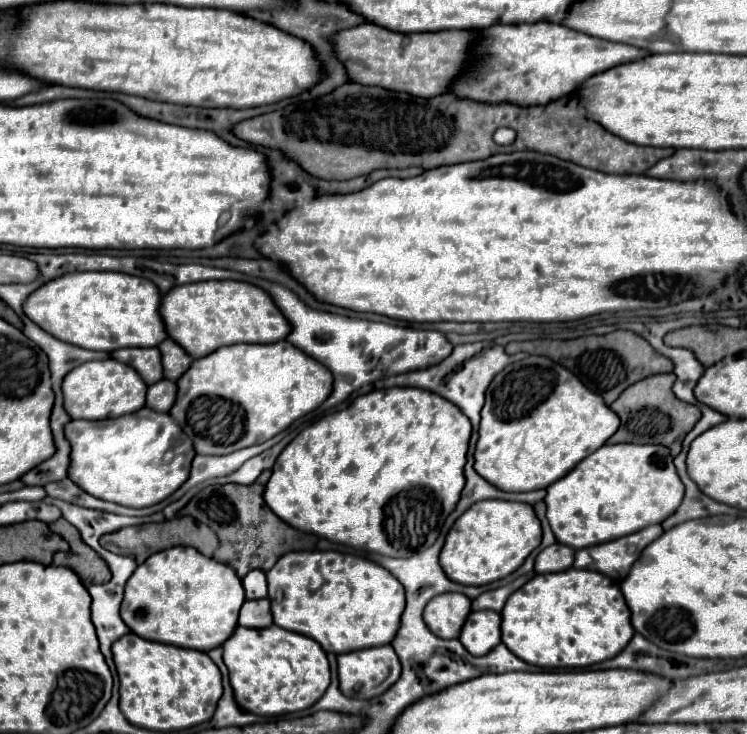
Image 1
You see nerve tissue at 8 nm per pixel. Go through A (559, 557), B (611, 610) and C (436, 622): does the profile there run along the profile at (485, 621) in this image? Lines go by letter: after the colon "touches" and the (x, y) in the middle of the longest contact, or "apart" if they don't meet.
A: apart
B: touches (500, 626)
C: touches (463, 624)

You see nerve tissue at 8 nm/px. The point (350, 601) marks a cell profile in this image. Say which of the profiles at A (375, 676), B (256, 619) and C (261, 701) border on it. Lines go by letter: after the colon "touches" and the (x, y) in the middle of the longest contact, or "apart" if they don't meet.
A: touches (364, 648)
B: touches (270, 609)
C: touches (303, 634)

